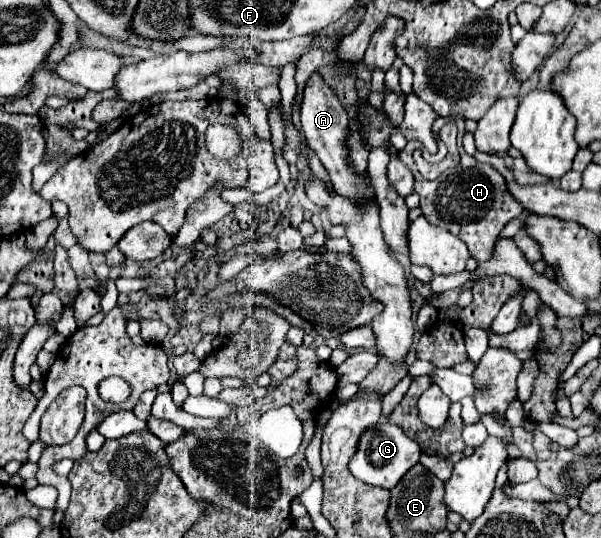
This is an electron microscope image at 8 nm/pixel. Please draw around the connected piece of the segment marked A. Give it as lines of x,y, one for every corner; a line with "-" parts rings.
319,75
311,77
311,85
305,87
305,97
303,97
303,105
301,105
301,125
303,125
303,133
307,137
307,145
315,151
315,155
321,159
323,167
329,171
329,177
335,185
335,189
349,197
349,199
363,199
363,197
371,197
373,195
373,187
371,185
363,185
363,179
351,169
349,165
349,151
345,145
345,135
347,135
347,127
349,127
349,117
341,105
341,101
335,97
335,93
321,81

